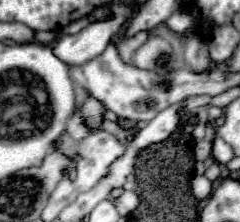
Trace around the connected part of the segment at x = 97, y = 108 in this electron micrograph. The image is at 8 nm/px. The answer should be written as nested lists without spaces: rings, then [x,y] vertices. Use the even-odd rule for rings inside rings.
[[[85,92],[85,98],[81,102],[81,116],[83,116],[83,122],[85,126],[91,130],[91,132],[97,132],[103,124],[103,112],[105,112],[105,104],[97,98],[93,98],[91,94]]]

